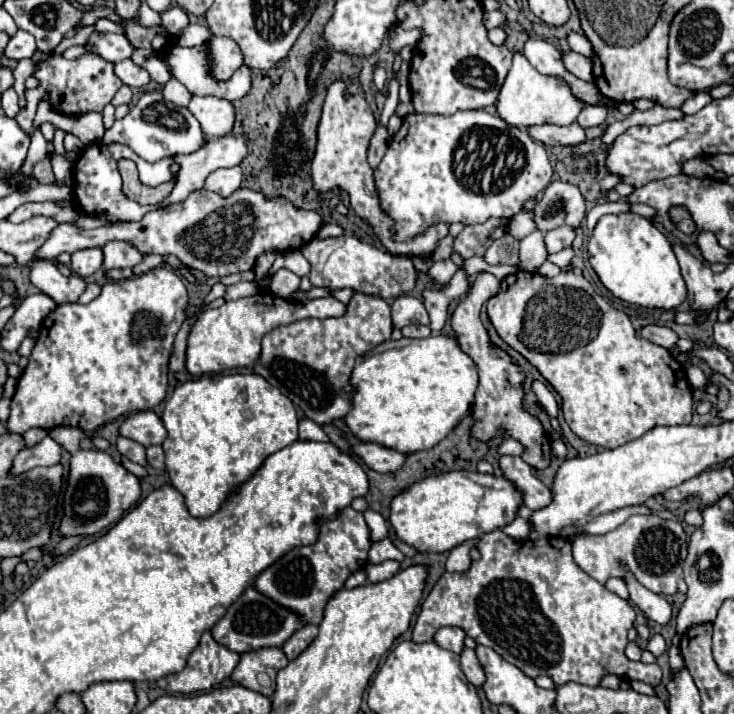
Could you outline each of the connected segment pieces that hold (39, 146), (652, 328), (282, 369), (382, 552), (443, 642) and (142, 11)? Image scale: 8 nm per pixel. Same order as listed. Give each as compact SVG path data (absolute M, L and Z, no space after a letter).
M36 127L30 135L30 147L28 147L28 157L24 159L24 165L20 167L20 173L32 173L34 165L38 161L42 161L46 157L46 139L40 131L40 127Z
M644 325L642 331L640 331L640 335L644 339L648 339L648 341L660 345L660 347L664 347L664 349L672 349L674 343L676 343L676 339L678 339L678 335L672 329L662 327L662 325Z
M354 291L346 307L342 317L302 319L276 327L264 335L264 351L254 367L254 373L264 375L270 385L288 395L290 401L318 425L330 425L334 419L344 419L352 407L354 389L350 385L350 375L354 359L388 341L392 333L390 305L384 299Z
M382 539L378 543L374 543L370 547L370 553L368 553L368 561L370 563L382 563L382 561L388 561L388 559L396 559L396 561L404 561L404 555L392 545L390 539Z
M440 627L434 635L434 643L440 645L442 649L448 649L458 655L464 647L464 637L466 637L466 633L458 627Z
M142 3L140 9L138 9L138 17L134 17L134 21L142 27L158 27L160 25L160 15L156 11L152 11L146 3Z

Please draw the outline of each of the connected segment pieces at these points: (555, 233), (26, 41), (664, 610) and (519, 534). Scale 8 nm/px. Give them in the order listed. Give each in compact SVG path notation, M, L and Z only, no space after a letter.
M562 225L562 227L556 227L556 229L548 231L546 233L548 253L558 253L564 247L570 247L572 241L574 241L574 237L576 237L576 229L572 229L570 225Z
M18 31L14 37L10 37L4 55L12 61L20 61L26 57L32 57L36 51L36 39L28 31Z
M624 573L624 583L630 591L630 599L638 605L638 609L644 611L648 619L656 621L658 625L666 625L670 621L672 607L664 597L644 589L644 585L640 585L632 573Z
M516 517L510 525L506 525L502 529L510 539L514 541L524 541L524 537L528 537L528 523L522 517Z

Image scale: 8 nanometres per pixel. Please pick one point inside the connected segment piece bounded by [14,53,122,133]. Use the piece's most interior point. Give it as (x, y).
(88, 83)

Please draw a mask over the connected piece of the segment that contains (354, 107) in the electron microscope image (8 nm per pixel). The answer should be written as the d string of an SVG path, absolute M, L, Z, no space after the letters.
M336 81L328 87L326 103L322 109L320 125L318 125L318 145L316 145L316 155L312 159L312 179L314 179L314 189L320 191L320 187L340 187L348 193L350 197L350 207L354 213L368 223L374 229L374 235L380 239L380 243L392 253L392 255L402 255L402 257L432 257L432 253L438 247L438 241L448 235L448 223L438 223L432 225L426 233L406 241L406 243L396 243L392 241L392 221L388 219L386 213L382 213L380 203L378 203L378 193L374 187L374 177L372 177L372 167L366 161L366 151L368 151L368 141L372 133L376 131L376 119L372 115L372 109L368 107L366 99L362 95L354 97L344 97L342 91L346 89L344 81Z

